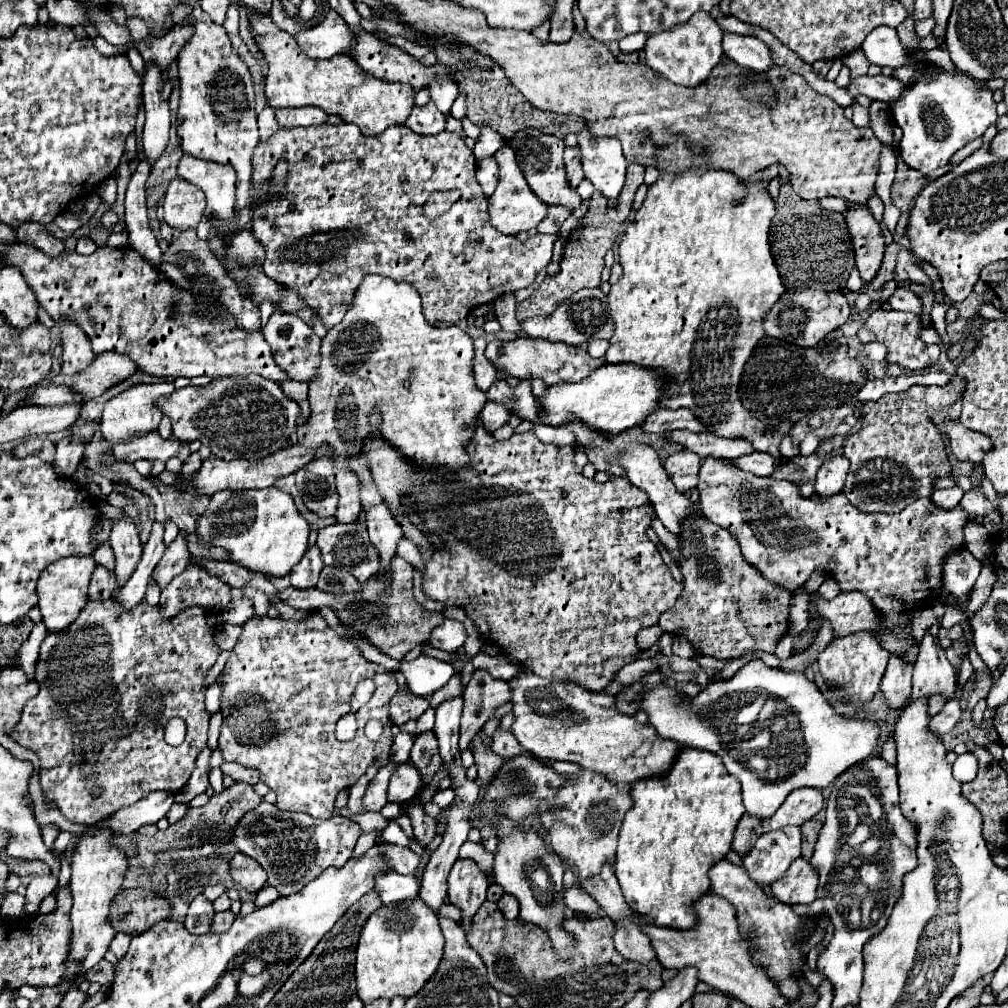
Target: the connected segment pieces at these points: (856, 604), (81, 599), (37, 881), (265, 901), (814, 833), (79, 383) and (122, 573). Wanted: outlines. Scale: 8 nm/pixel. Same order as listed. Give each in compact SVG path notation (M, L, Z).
M815 593L813 601L819 613L829 619L835 637L853 635L857 631L877 631L881 625L881 617L863 593L839 593L833 601L825 601Z
M67 557L61 561L51 563L47 571L43 571L43 579L39 579L37 595L39 595L39 609L43 613L43 623L49 633L59 633L67 629L81 613L87 603L87 587L97 563L93 557Z
M43 875L43 877L35 877L29 887L27 887L27 895L25 895L25 907L23 907L23 915L31 917L37 915L37 909L41 905L41 901L51 895L57 889L57 877L55 875Z
M263 887L259 893L257 893L257 897L255 897L255 907L265 907L265 905L269 905L269 903L273 903L275 899L279 899L281 895L279 895L279 891L275 891L273 887Z
M811 819L803 825L803 859L811 859L813 855L813 849L815 849L815 843L817 843L817 837L819 837L819 831L823 827L823 821L819 819Z
M103 353L95 357L95 363L91 363L91 367L83 371L83 375L75 375L75 385L71 389L75 389L85 399L95 399L113 385L129 379L137 371L137 363L127 355Z
M121 517L121 519L115 521L109 541L111 541L113 553L115 553L117 583L123 585L133 575L133 571L135 571L139 559L141 559L143 543L139 541L137 527L127 517Z

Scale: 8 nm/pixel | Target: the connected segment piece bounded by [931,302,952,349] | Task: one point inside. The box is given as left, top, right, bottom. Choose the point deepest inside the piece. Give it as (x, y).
(939, 310)

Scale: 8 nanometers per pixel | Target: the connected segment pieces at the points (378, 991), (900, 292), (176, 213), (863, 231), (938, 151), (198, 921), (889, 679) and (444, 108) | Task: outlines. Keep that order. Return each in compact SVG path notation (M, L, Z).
M419 897L411 901L399 901L379 907L371 919L367 919L359 943L357 943L357 993L363 1003L375 999L409 999L437 973L443 959L445 937L439 927L439 919L431 907Z
M897 287L895 295L889 299L889 305L897 311L913 311L915 315L921 315L921 309L923 309L921 299L905 287Z
M175 177L165 195L165 223L173 229L195 229L205 213L205 195L199 187Z
M851 207L847 213L843 213L853 237L855 247L855 259L857 269L861 273L863 285L871 283L875 275L879 273L883 253L885 253L885 239L881 233L879 223L873 219L867 207Z
M943 69L933 77L921 77L909 85L903 97L891 107L891 113L895 123L903 129L899 155L911 169L921 173L945 167L961 147L981 137L987 127L997 123L993 93L979 89L977 79L971 79L961 71L947 73Z
M197 895L195 901L189 905L189 913L185 919L185 927L191 935L203 935L211 929L211 919L215 911L211 901L207 901L203 895Z
M893 655L889 657L889 665L881 681L881 693L889 709L901 711L907 705L911 697L911 675L913 675L911 663L907 663L905 659L895 659Z
M435 79L435 81L431 81L429 85L427 85L427 89L429 89L429 93L431 93L431 99L435 101L435 105L437 105L437 109L441 111L441 113L449 113L449 109L451 109L451 105L453 105L453 101L455 101L455 93L457 93L457 89L455 89L457 85L453 83L453 81L449 81L449 79Z

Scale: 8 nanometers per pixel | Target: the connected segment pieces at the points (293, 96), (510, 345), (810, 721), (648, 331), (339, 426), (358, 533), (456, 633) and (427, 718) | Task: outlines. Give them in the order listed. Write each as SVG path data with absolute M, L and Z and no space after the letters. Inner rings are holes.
M251 13L251 31L257 47L269 63L265 79L265 97L271 107L303 107L313 105L327 115L339 115L343 123L353 123L363 135L379 135L391 125L403 125L415 107L415 89L403 83L389 83L363 71L349 55L331 59L309 59L299 51L295 39L281 31L267 15Z
M517 337L515 341L489 341L485 349L485 357L507 377L517 379L543 379L547 387L571 381L577 383L585 379L591 371L603 365L603 359L593 359L587 349L573 347L567 343L551 343L547 339L529 339L529 337Z
M761 661L747 663L731 681L709 683L709 687L701 691L695 699L679 699L669 687L655 685L653 691L643 695L641 709L647 711L649 721L653 727L657 727L659 735L667 735L667 739L675 739L689 747L719 755L725 761L729 775L741 779L743 803L747 813L759 819L771 817L791 791L801 787L825 789L849 767L865 761L875 749L879 735L873 719L845 719L837 715L835 709L827 703L825 695L817 689L817 685L807 681L803 673L769 669ZM773 687L775 693L769 691ZM757 691L779 695L779 699L783 699L797 713L803 733L801 747L779 747L779 755L775 757L767 751L771 747L771 741L757 741L755 733L749 733L747 737L737 733L735 711L741 707L741 697Z
M693 167L687 169L679 175L671 175L671 173L661 173L657 183L653 183L647 191L647 197L641 205L641 209L635 213L633 221L627 225L625 235L621 239L619 245L619 263L623 267L623 275L621 279L611 287L611 293L607 295L609 301L609 311L615 319L615 335L609 341L609 349L605 355L605 363L633 363L633 365L641 365L645 369L657 369L665 375L667 385L665 391L659 397L659 407L667 407L667 409L679 409L679 407L687 407L705 427L709 433L725 437L725 439L745 439L753 445L755 451L765 451L769 455L773 455L777 459L777 463L783 461L783 455L779 453L779 445L781 439L791 431L791 427L795 425L795 421L781 421L779 425L767 425L763 421L759 421L755 417L755 413L747 411L741 403L741 395L739 395L739 385L741 385L741 377L745 371L745 363L749 361L749 357L753 355L753 349L757 347L757 343L763 339L765 329L763 329L763 319L769 313L769 309L781 299L781 295L785 293L785 287L781 283L781 277L777 273L773 255L771 255L771 247L769 247L769 225L771 219L775 215L775 205L771 195L767 193L767 183L755 183L755 185L743 185L735 175L725 173L725 171L715 171L715 169L701 169L701 167ZM735 199L743 199L741 205L735 205Z
M367 275L355 293L355 303L351 311L347 311L345 319L333 327L321 343L321 375L309 387L309 403L311 403L311 419L307 427L307 435L301 443L279 449L273 455L267 455L257 461L237 459L225 461L221 457L207 457L201 469L193 475L193 479L179 477L175 481L177 487L187 489L191 495L215 495L217 491L229 489L265 489L275 485L275 479L285 477L289 473L297 473L307 463L315 459L315 451L323 445L331 447L337 457L353 457L359 455L365 441L373 435L383 437L389 445L393 445L403 459L421 467L421 469L447 469L459 471L471 467L471 457L467 453L467 445L471 443L477 427L477 417L487 403L485 391L477 389L473 379L473 339L459 329L451 327L431 327L425 321L421 297L415 287L395 283L393 279ZM377 409L381 413L381 423L373 429L369 415Z
M363 519L351 525L329 525L319 529L317 547L323 563L351 571L351 575L365 583L379 569L379 555L367 541L367 529Z
M443 619L443 623L431 631L429 645L443 651L457 651L465 643L465 639L467 639L465 627L459 621Z
M427 709L427 711L417 719L417 727L415 727L415 731L413 731L411 735L417 737L417 735L421 735L421 733L425 733L425 731L431 731L433 719L435 719L435 711L433 711L433 709Z

